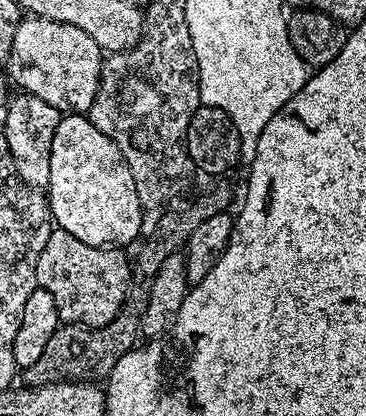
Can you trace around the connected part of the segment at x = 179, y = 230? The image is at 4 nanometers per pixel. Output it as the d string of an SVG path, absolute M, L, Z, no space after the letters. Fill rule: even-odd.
M219 181L218 185L208 192L200 195L196 201L180 210L170 212L163 211L162 215L151 228L145 233L139 243L136 258L132 260L131 288L127 300L122 304L116 318L104 327L90 328L83 324L63 324L53 332L50 341L44 346L39 361L33 366L21 369L20 380L27 389L42 387L45 384L75 382L102 382L109 377L116 362L133 349L141 333L142 312L146 308L147 294L150 292L152 278L156 271L160 270L165 259L177 255L186 245L193 231L207 218L214 214L229 211L232 202L232 190ZM166 212L166 213L165 213ZM149 232L149 233L148 233Z

